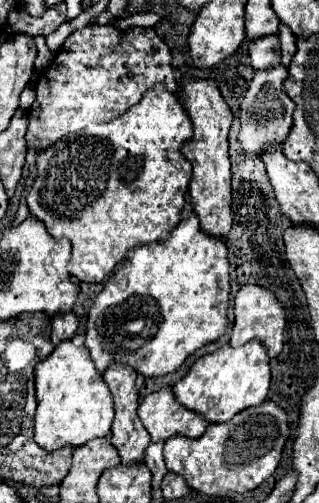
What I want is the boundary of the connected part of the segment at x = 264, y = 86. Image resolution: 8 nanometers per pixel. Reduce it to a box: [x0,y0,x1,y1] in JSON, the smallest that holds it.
[238,64,296,156]

